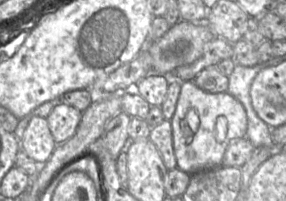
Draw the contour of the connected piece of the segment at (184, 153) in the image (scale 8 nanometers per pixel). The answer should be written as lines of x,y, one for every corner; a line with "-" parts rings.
194,81
181,83
176,110
170,121
177,168
189,175
221,166
230,142
246,137
248,126
246,110
235,97
228,92
206,92

